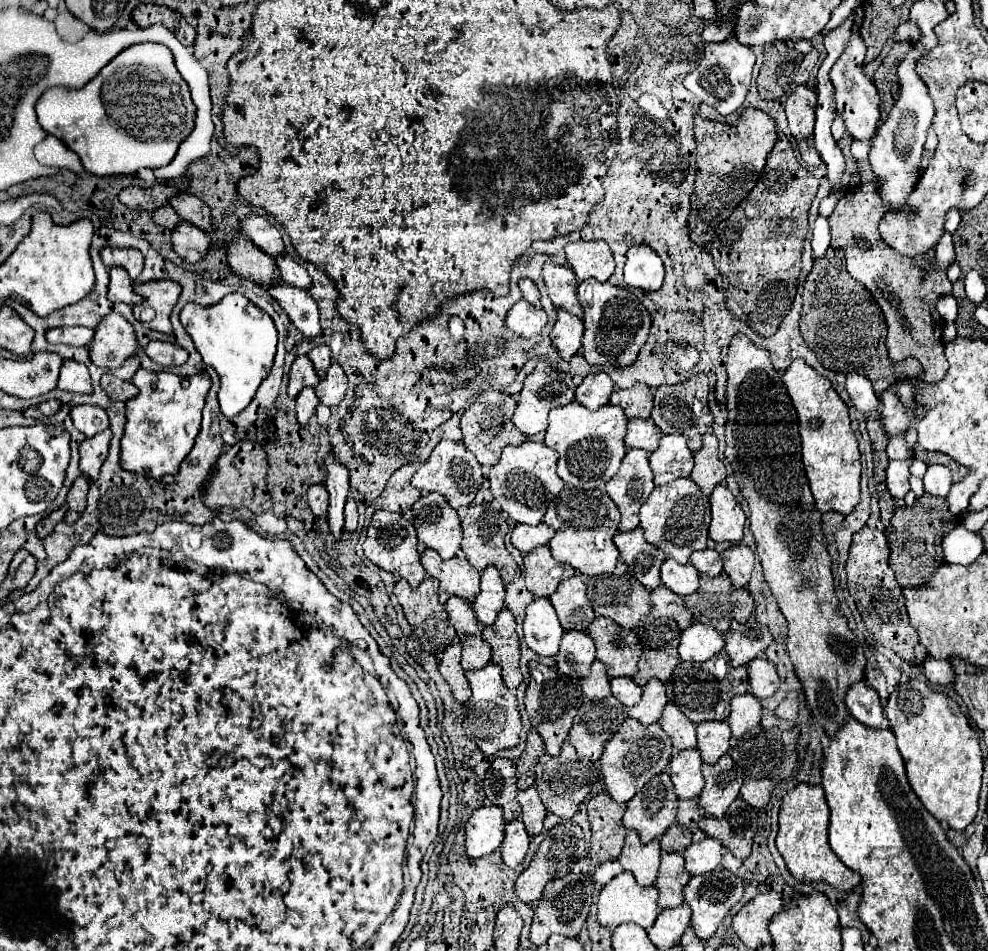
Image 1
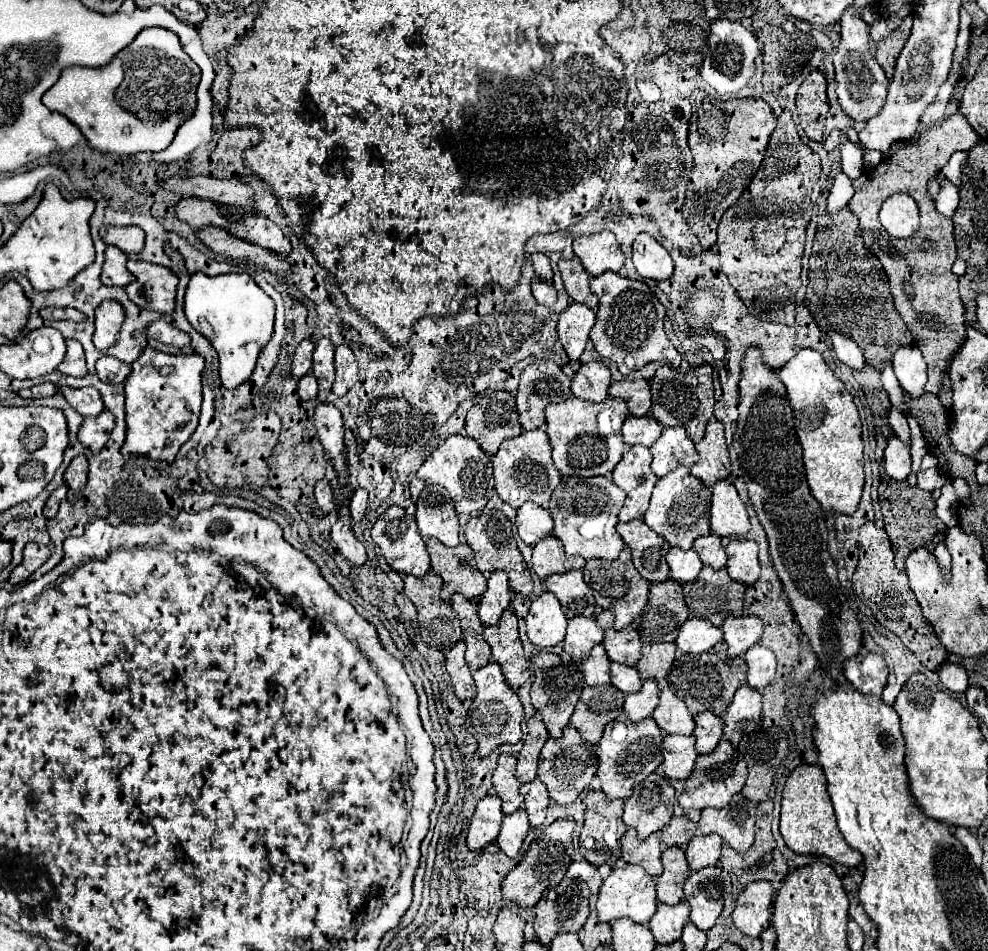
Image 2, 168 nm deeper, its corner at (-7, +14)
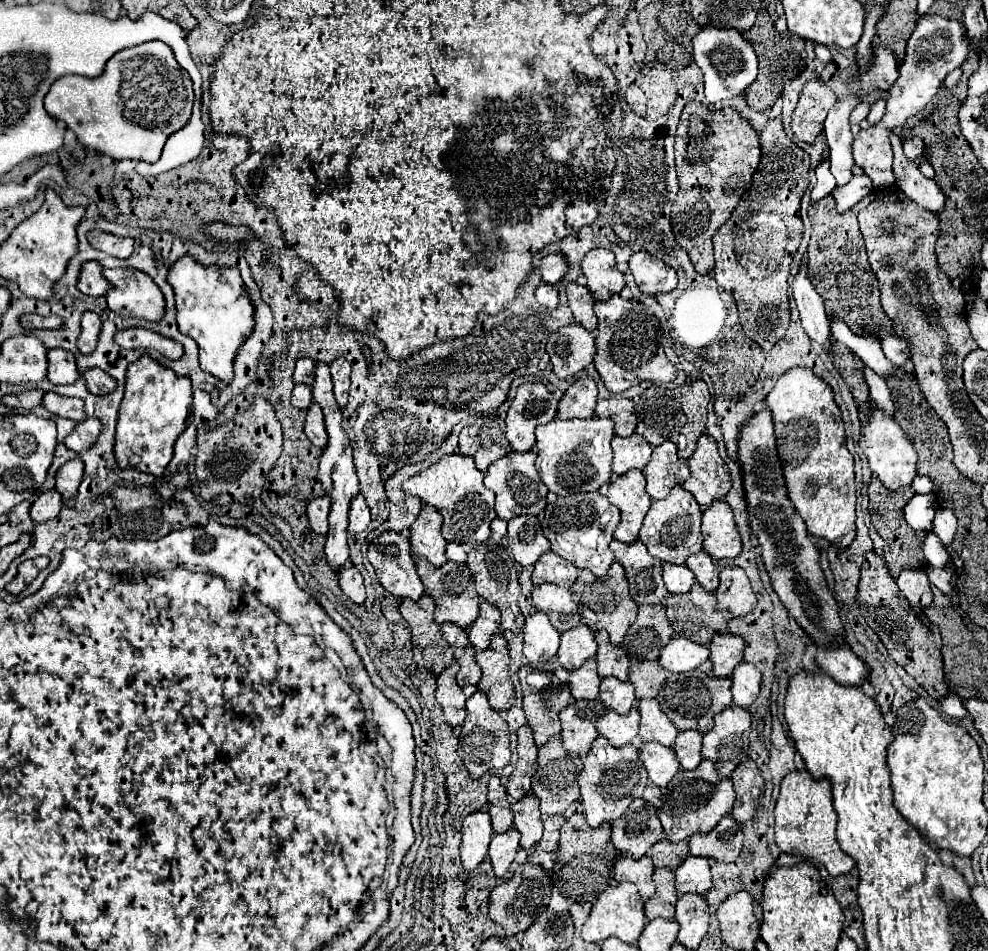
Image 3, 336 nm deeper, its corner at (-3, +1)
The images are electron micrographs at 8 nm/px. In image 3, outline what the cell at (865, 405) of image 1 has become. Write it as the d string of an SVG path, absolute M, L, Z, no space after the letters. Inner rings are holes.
M805 261L801 265L799 275L793 281L793 295L795 295L795 303L797 309L801 313L801 321L805 327L805 333L817 341L819 345L823 345L823 349L827 353L831 353L831 329L829 329L829 319L825 315L825 307L823 307L823 299L819 297L819 293L813 289L811 281L807 279L807 267Z

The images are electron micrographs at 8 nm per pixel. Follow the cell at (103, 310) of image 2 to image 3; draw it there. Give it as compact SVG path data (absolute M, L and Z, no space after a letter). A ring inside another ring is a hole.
M85 311L81 319L81 335L77 339L77 347L83 355L89 355L95 351L97 341L101 335L101 317L93 311Z

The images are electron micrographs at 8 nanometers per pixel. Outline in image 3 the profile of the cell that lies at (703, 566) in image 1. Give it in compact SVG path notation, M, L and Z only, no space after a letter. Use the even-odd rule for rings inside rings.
M705 551L695 553L695 555L691 555L687 559L685 565L695 573L697 581L705 589L709 589L709 591L717 589L717 585L719 585L719 569L717 569L717 565L715 565L715 561L713 561L713 557L709 553L705 553Z

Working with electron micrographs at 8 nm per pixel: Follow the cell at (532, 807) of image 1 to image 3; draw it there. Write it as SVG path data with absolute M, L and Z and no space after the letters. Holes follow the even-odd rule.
M525 795L511 805L515 815L515 829L521 833L521 847L529 849L541 839L543 821L539 813L539 799L535 795Z

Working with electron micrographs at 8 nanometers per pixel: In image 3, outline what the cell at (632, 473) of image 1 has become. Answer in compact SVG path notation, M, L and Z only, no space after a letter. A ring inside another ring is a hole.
M631 469L629 473L619 475L609 483L607 497L621 511L621 523L617 525L613 537L623 543L635 541L651 505L651 497L643 485L643 473L639 469Z

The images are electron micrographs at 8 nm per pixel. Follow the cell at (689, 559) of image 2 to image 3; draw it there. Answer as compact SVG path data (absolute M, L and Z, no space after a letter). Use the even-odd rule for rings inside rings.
M663 563L663 581L669 593L687 593L695 585L695 575L687 565Z

